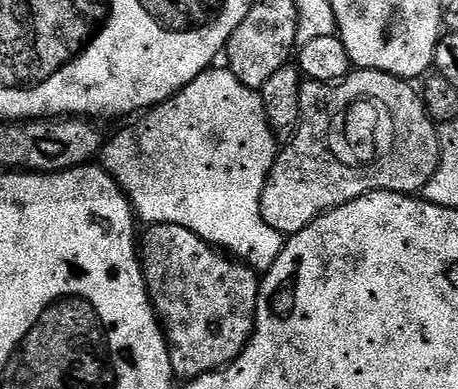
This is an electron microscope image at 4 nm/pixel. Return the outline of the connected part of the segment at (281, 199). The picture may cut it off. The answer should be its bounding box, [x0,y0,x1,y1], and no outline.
[262,68,442,238]

